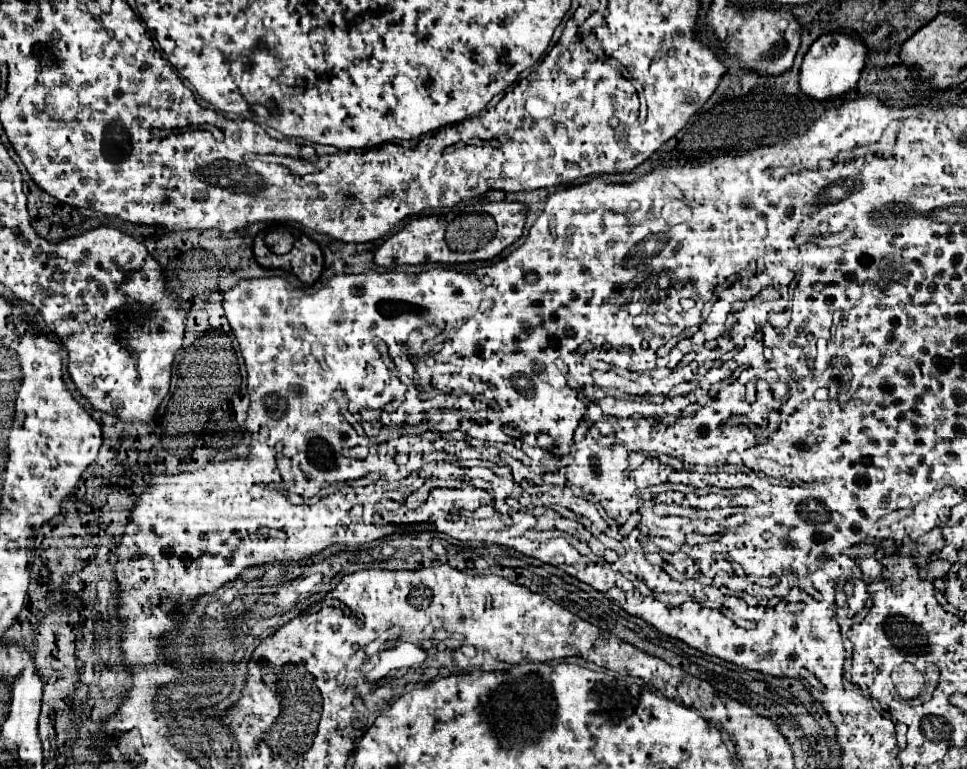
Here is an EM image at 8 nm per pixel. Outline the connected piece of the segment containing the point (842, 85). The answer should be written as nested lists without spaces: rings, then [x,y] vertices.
[[[824,34],[820,36],[808,50],[800,70],[800,88],[804,94],[816,100],[826,100],[832,96],[846,94],[856,88],[860,72],[864,68],[866,44],[856,42],[856,38],[848,38],[848,34]]]

